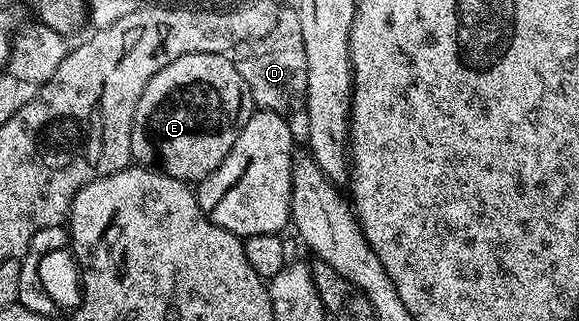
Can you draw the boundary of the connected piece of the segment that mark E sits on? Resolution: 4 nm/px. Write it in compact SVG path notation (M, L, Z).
M186 53L149 79L131 128L131 156L140 166L154 167L178 181L201 182L217 171L256 109L230 56Z

